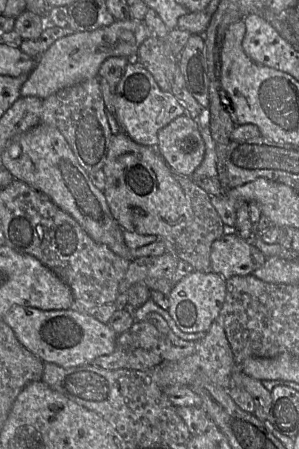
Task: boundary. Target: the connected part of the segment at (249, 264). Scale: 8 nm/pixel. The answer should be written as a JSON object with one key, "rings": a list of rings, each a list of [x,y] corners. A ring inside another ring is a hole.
{"rings":[[[225,231],[210,247],[211,270],[227,279],[234,275],[251,275],[267,257],[235,232]]]}

